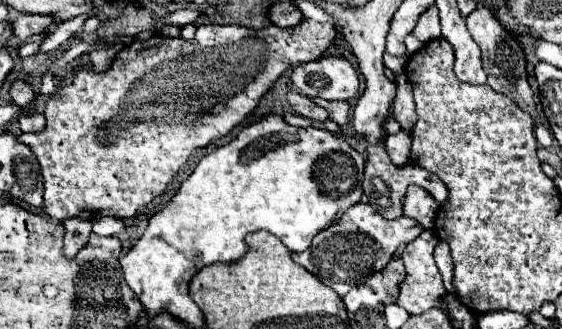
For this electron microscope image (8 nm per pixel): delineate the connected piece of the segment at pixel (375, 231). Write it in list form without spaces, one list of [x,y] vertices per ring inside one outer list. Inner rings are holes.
[[[358,202],[342,216],[338,224],[316,234],[306,252],[292,252],[292,260],[322,280],[322,284],[330,286],[340,298],[344,298],[354,286],[364,284],[374,272],[386,268],[400,244],[412,242],[422,232],[424,228],[418,224],[418,220],[384,220],[376,210],[370,208],[370,204]]]

